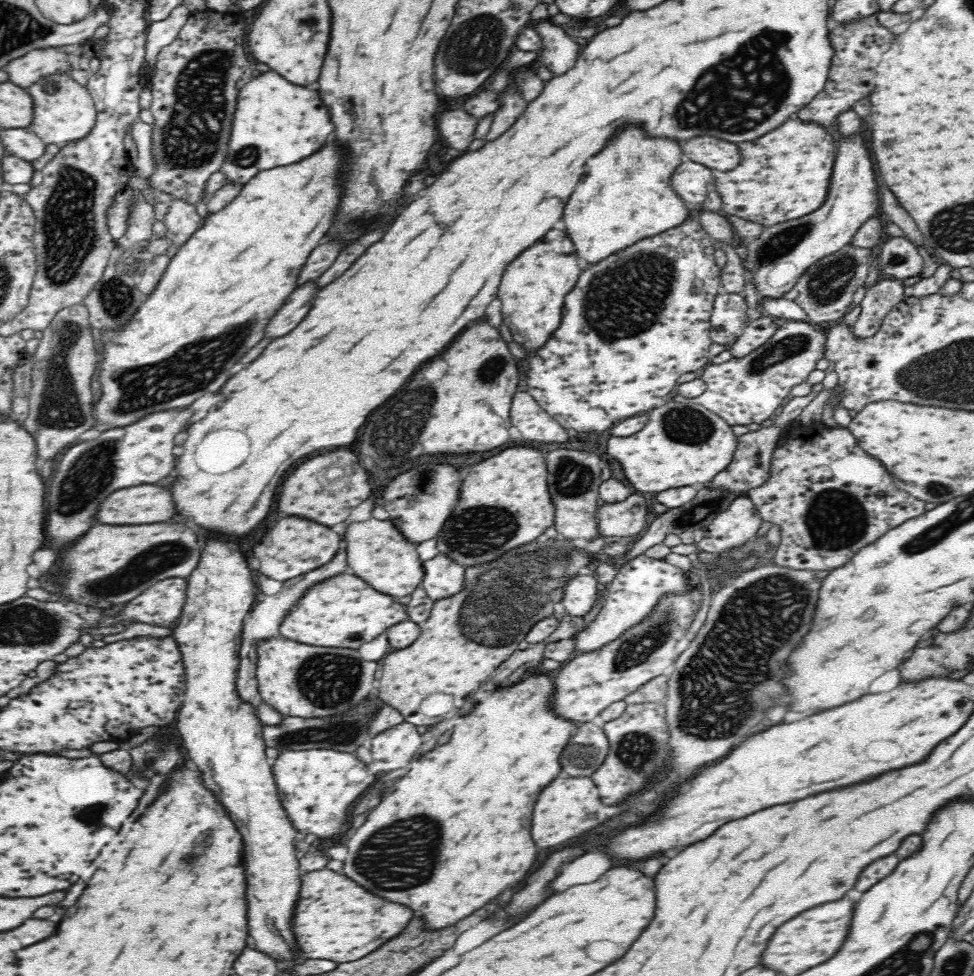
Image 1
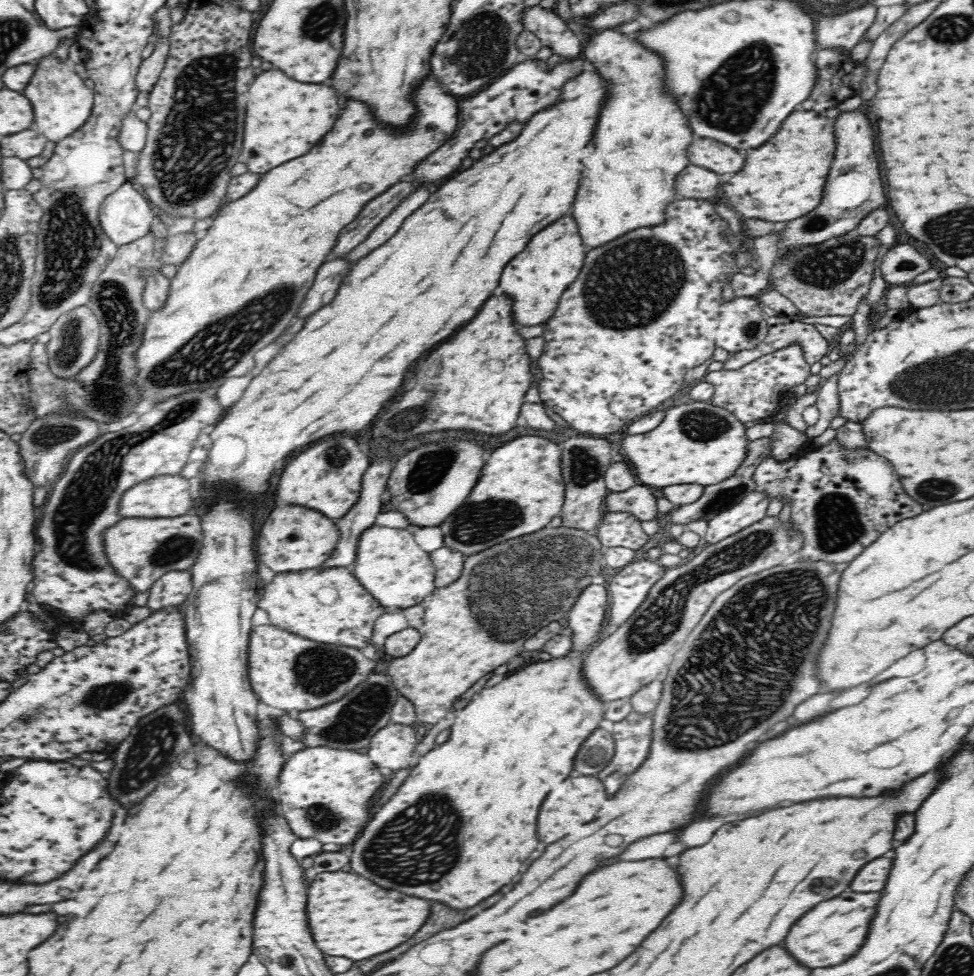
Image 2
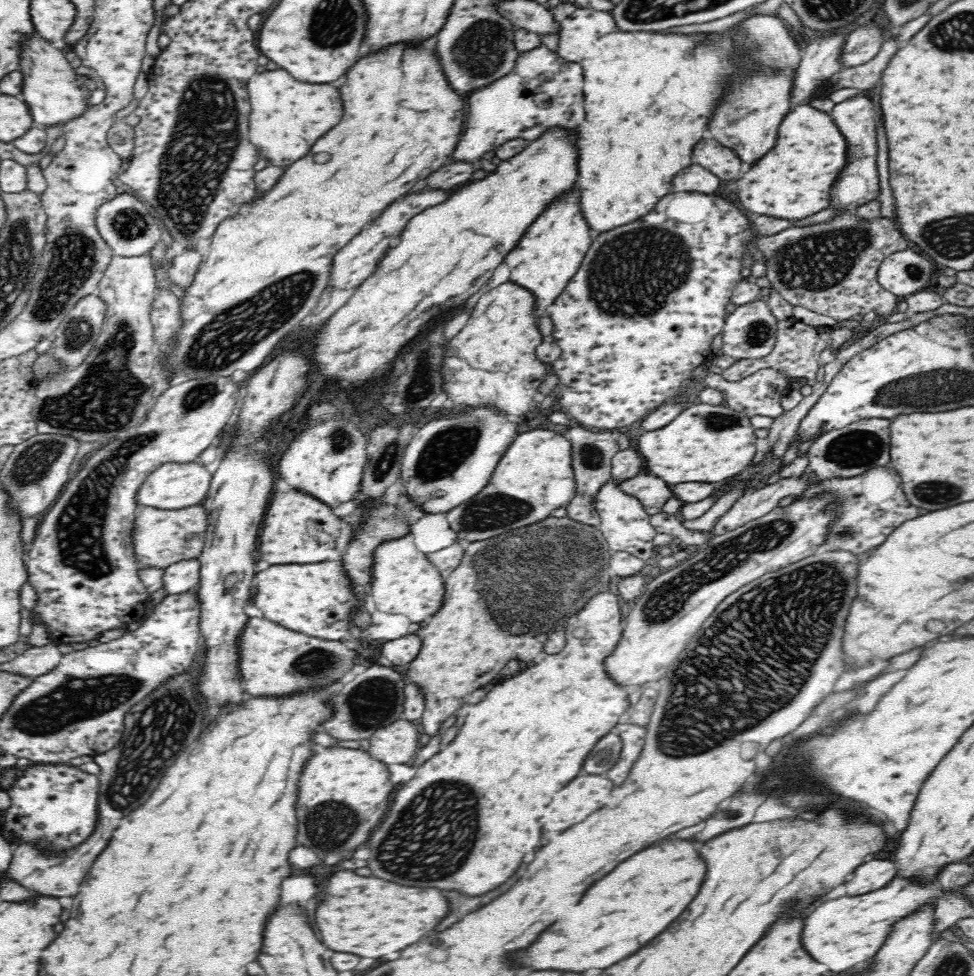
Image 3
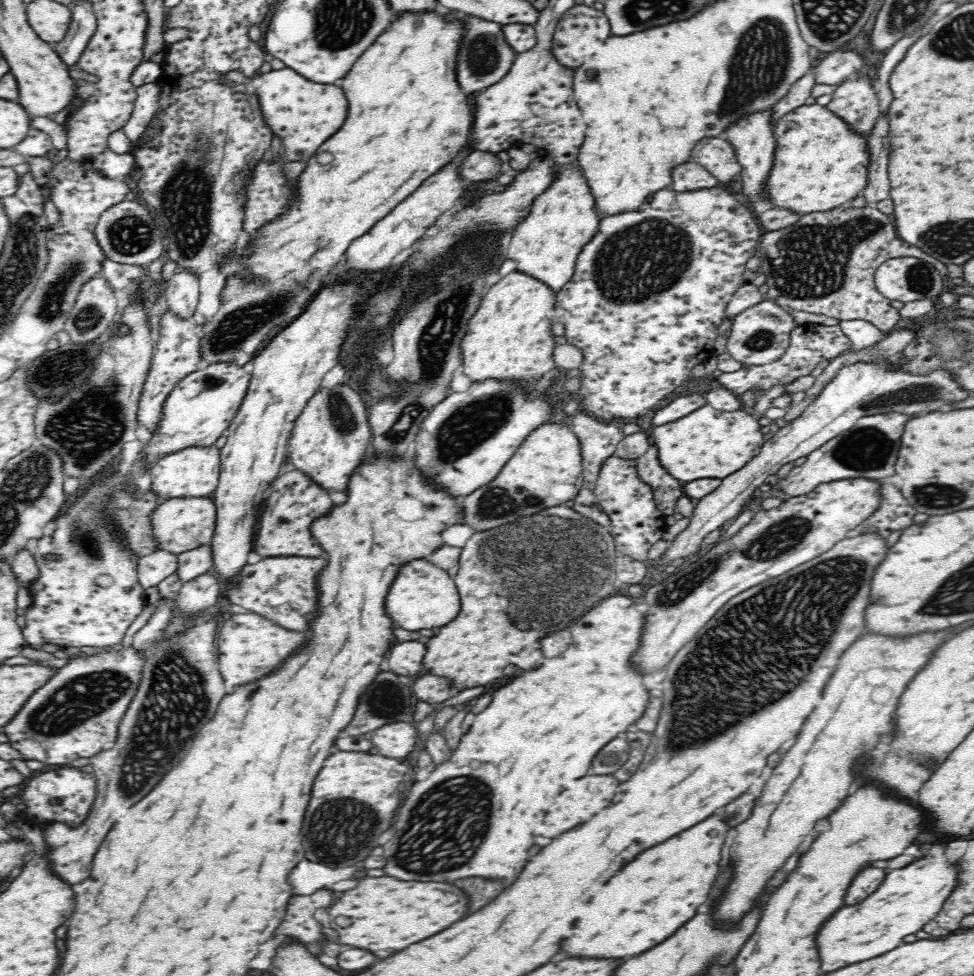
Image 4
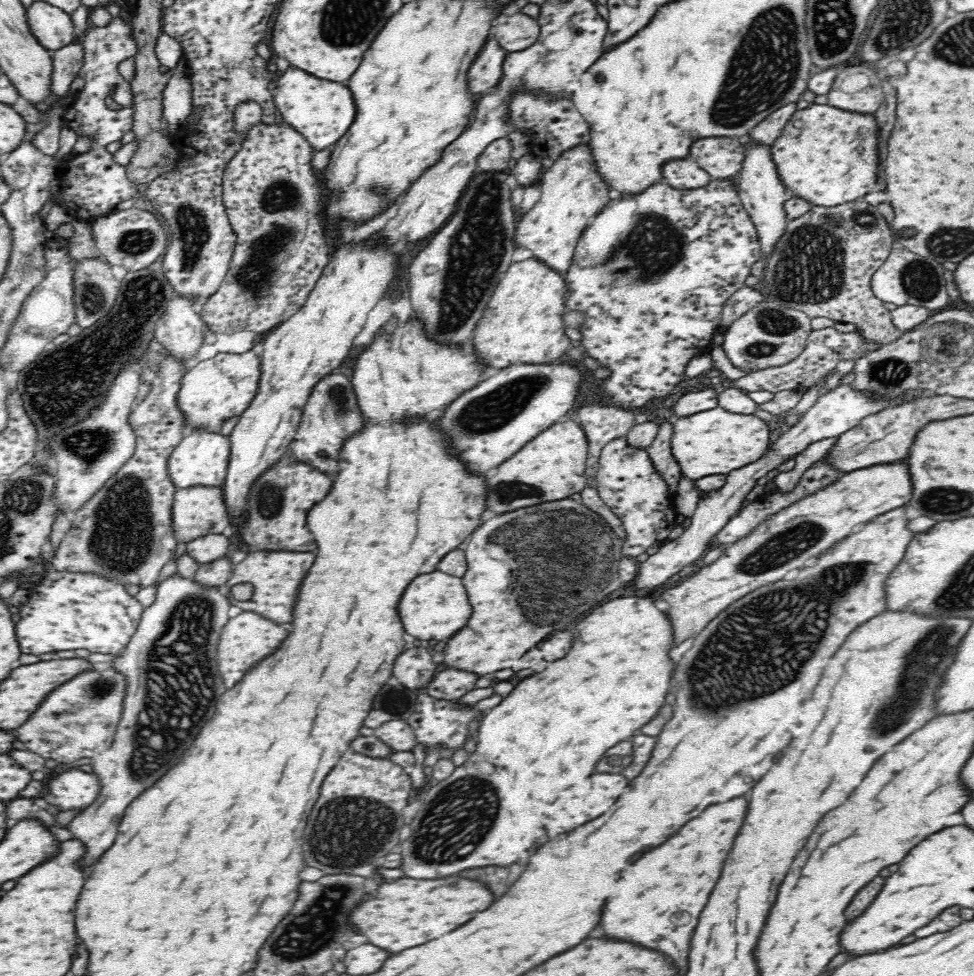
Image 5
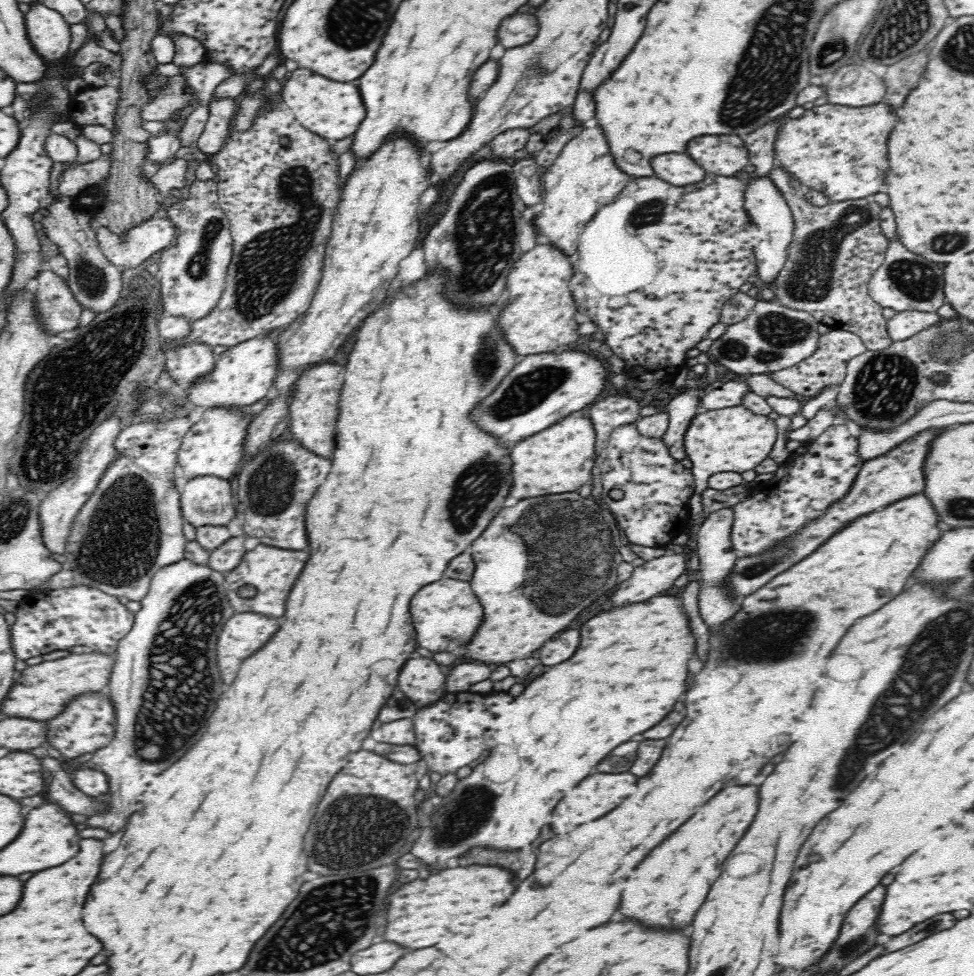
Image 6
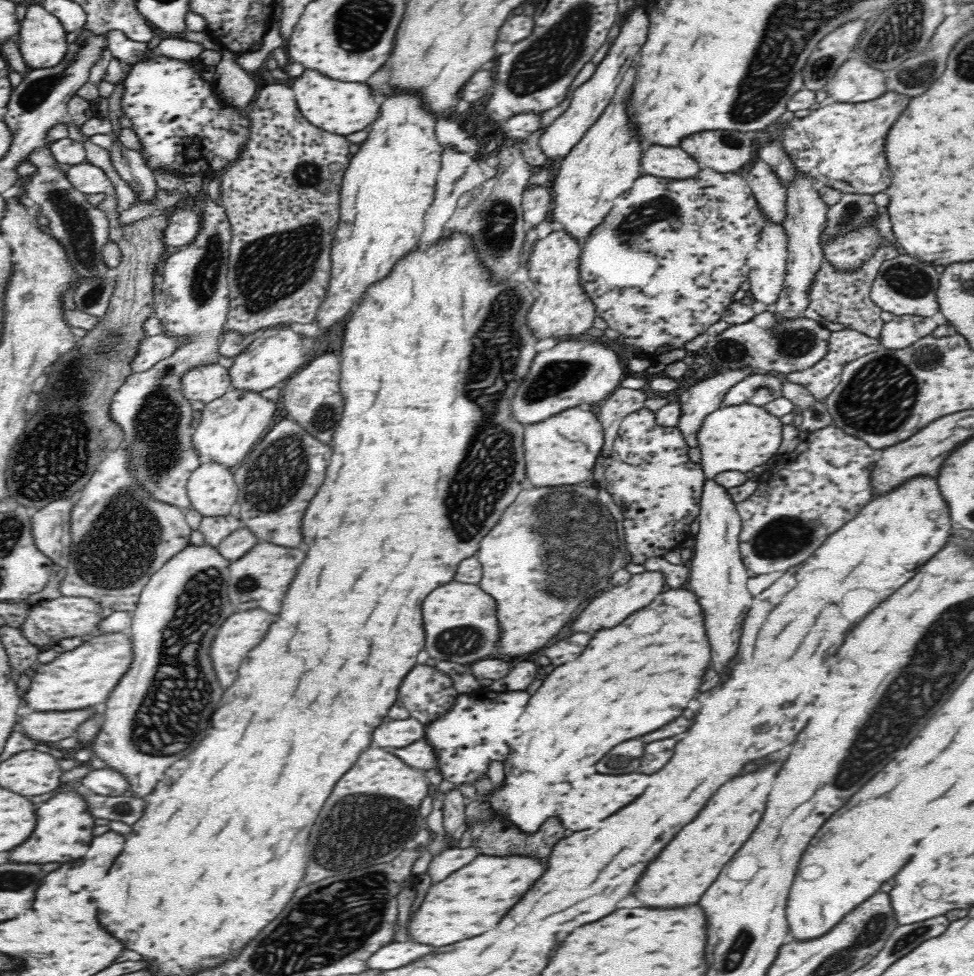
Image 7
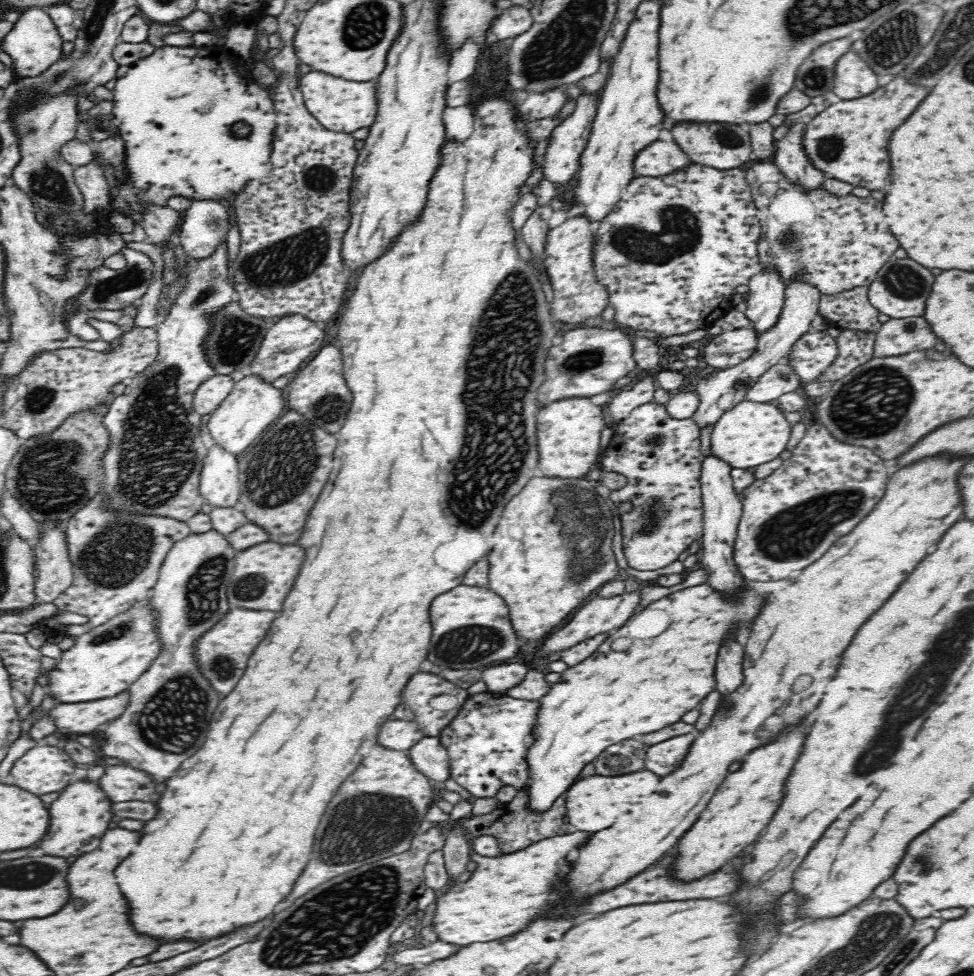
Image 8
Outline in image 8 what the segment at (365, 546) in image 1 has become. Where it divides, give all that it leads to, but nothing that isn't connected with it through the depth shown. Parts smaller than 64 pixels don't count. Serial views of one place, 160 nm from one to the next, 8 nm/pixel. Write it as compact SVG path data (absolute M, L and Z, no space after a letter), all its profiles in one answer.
M458 586L450 592L444 592L438 596L432 606L430 606L430 620L432 620L432 642L430 642L430 654L428 660L434 662L440 668L450 668L450 670L484 670L506 660L514 658L518 654L518 638L516 632L510 624L510 612L506 608L506 602L492 590L488 588L478 588L478 586Z

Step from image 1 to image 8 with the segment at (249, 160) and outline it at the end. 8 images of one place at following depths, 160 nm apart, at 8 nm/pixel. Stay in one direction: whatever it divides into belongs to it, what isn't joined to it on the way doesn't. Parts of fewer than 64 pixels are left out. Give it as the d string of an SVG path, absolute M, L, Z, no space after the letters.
M308 72L300 78L300 92L304 94L304 104L308 110L320 120L322 126L334 131L351 134L358 128L368 128L376 118L376 86L374 82L350 82L336 76L328 76L326 72Z

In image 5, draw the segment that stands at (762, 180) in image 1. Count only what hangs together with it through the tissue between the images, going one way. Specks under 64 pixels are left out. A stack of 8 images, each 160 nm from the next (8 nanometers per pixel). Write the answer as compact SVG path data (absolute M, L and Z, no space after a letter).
M809 104L797 110L782 130L780 138L772 144L774 164L778 168L780 180L790 188L795 196L804 198L813 207L833 207L846 202L864 198L878 184L878 166L880 166L880 140L878 140L876 118L863 112L850 112L828 104Z

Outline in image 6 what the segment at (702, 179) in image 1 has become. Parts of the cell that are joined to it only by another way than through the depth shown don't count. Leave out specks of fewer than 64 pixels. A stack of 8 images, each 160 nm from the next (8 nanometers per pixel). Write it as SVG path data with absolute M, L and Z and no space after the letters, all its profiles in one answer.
M666 154L652 160L654 174L674 186L686 187L704 178L704 170L688 154Z

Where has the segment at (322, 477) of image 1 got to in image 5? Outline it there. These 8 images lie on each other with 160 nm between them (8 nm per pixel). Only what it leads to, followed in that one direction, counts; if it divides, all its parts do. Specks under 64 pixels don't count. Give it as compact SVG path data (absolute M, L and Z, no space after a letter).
M326 374L312 388L312 393L302 408L301 422L289 444L289 452L302 463L314 468L322 468L322 472L338 472L338 450L342 442L362 428L362 416L356 404L354 387L344 374Z

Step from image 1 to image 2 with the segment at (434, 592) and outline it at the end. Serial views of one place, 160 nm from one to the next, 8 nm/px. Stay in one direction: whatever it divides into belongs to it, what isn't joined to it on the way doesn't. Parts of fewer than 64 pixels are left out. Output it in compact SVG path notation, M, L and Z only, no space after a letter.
M444 545L442 548L429 553L429 555L436 569L436 588L442 588L442 586L460 576L466 554Z

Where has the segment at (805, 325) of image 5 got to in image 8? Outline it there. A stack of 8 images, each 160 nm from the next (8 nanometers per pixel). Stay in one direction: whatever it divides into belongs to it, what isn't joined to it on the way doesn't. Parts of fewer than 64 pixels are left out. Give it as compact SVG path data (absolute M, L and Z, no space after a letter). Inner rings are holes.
M753 328L722 331L710 337L702 350L702 361L714 368L732 368L754 354L757 339ZM826 331L806 333L791 348L789 363L802 382L819 380L820 375L836 360L839 350L836 339Z

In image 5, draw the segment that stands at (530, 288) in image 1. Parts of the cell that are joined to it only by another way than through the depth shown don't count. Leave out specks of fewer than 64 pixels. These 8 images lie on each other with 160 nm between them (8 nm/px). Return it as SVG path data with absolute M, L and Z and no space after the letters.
M588 142L566 149L539 178L541 197L529 212L517 221L516 244L532 250L533 256L556 272L565 272L572 264L578 240L593 218L613 197L599 175Z

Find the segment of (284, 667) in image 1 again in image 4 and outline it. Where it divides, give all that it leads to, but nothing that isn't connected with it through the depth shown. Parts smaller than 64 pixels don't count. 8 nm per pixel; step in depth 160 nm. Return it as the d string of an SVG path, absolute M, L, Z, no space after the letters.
M254 612L234 613L220 624L218 636L218 670L222 672L228 686L240 686L246 682L254 682L266 674L270 674L282 660L286 660L300 644L306 642L306 634L284 630L279 624L274 624Z

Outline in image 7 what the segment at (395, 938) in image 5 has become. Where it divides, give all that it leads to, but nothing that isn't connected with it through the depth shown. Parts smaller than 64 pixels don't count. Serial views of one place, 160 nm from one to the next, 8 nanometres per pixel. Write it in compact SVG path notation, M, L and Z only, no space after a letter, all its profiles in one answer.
M514 854L478 855L470 864L428 890L420 910L409 918L411 940L432 946L446 946L486 932L482 928L486 924L490 926L490 920L494 922L494 918L502 918L516 902L520 902L542 876L542 872L546 872L546 862L540 862L538 858Z

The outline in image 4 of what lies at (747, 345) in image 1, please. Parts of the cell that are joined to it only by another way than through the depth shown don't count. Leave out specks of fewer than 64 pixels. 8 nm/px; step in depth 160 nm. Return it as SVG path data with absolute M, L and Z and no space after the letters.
M813 324L796 325L791 332L791 345L787 353L776 362L765 365L743 365L736 372L722 373L718 381L724 389L734 395L753 392L755 396L767 393L773 386L786 386L794 380L810 376L815 366L822 360L832 360L846 351L850 351L851 340L842 332L839 325L822 326Z

